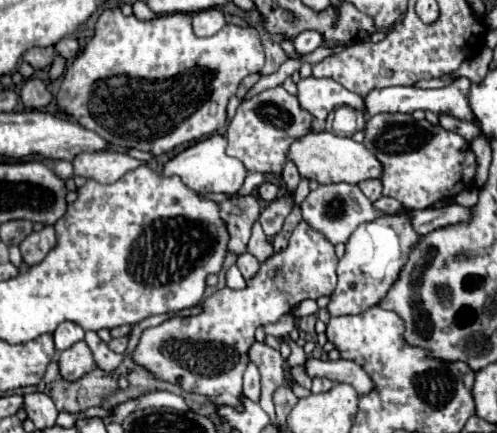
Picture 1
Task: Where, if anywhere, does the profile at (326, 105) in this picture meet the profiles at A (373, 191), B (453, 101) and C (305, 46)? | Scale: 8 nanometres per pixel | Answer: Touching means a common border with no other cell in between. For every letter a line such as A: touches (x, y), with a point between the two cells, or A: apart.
A: apart
B: touches (363, 104)
C: apart

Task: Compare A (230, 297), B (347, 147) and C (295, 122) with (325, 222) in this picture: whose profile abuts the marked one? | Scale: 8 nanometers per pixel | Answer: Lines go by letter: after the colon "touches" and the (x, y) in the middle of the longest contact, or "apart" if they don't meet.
A: touches (319, 232)
B: touches (339, 182)
C: apart

